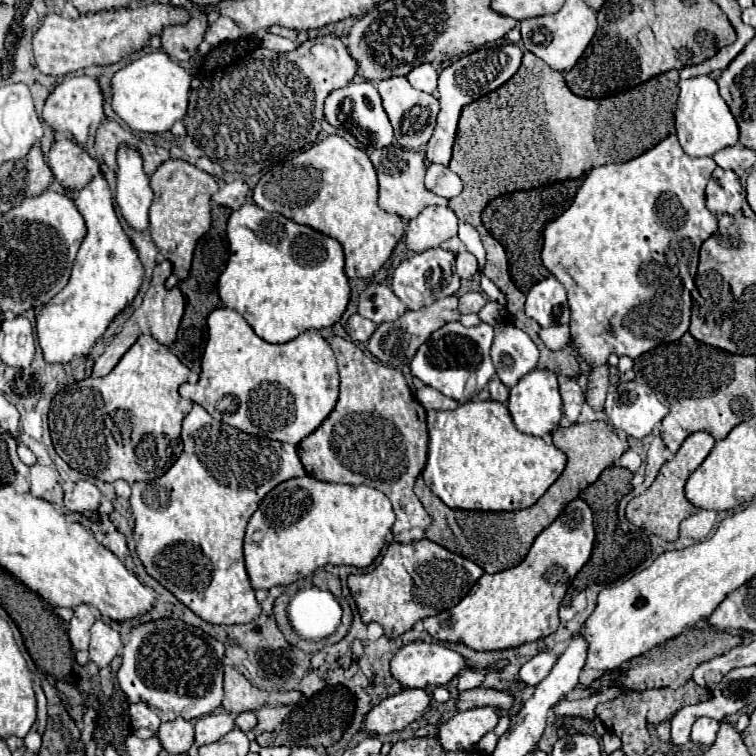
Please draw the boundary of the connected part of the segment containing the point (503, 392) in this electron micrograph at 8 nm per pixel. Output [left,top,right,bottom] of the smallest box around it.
[489,375,509,403]

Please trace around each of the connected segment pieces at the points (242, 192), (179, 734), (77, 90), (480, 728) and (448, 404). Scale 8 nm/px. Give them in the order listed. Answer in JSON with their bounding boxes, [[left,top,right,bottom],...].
[[213,179,247,209],[157,717,195,755],[43,75,103,152],[439,707,497,751],[415,385,459,409]]

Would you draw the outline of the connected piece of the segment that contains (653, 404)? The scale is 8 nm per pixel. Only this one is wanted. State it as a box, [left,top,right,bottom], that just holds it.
[605,383,669,439]

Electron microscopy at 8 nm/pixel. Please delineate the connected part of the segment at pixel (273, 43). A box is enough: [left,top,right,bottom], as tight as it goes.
[261,33,297,53]

